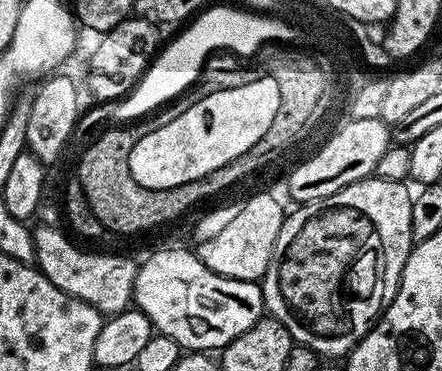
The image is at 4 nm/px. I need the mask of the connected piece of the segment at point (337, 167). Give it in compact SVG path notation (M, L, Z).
M379 117L372 119L345 120L345 125L317 151L308 157L288 177L288 189L296 203L317 201L342 191L355 181L375 174L376 164L387 152L390 144L390 129Z

